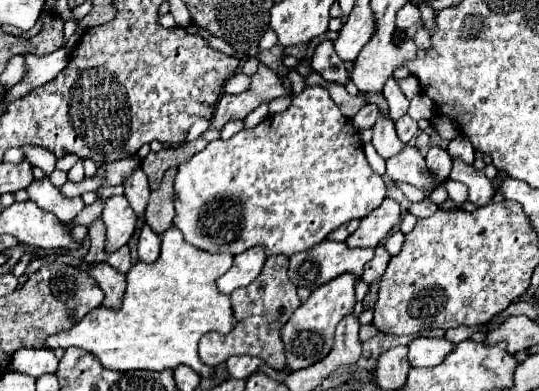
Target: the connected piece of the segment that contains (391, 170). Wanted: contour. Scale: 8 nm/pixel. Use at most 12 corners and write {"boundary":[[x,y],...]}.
{"boundary":[[408,146],[386,160],[390,180],[432,190],[424,156]]}

